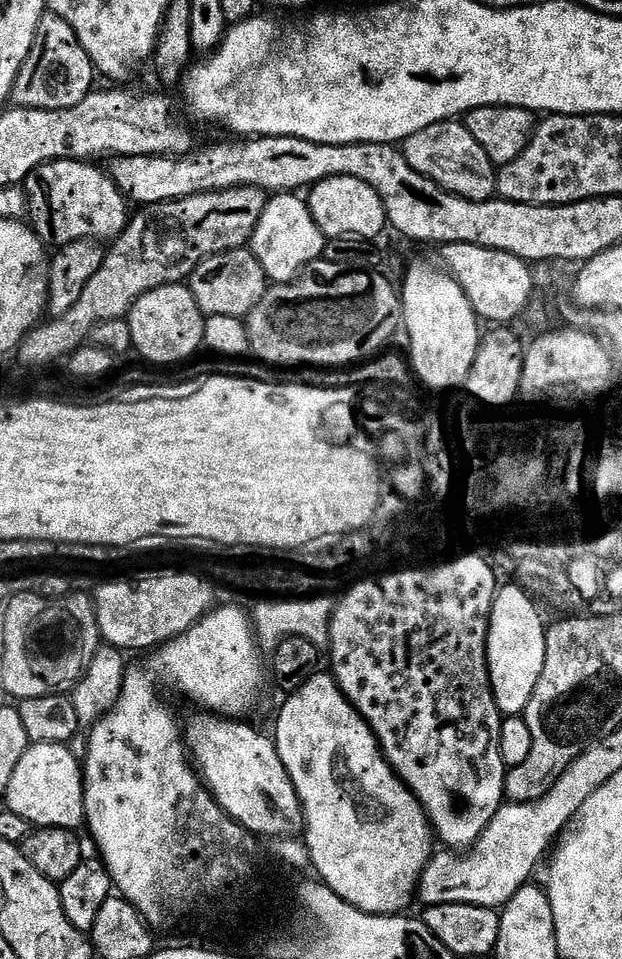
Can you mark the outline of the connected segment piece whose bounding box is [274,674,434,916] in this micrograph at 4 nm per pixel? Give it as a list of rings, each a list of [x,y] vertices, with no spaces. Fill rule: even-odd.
[[[317,674],[317,675],[315,675],[315,676],[312,676],[312,677],[310,677],[310,678],[309,678],[309,680],[308,680],[308,681],[306,681],[306,683],[304,683],[304,684],[303,684],[303,685],[302,685],[302,687],[300,687],[300,689],[299,689],[299,690],[298,690],[298,691],[296,691],[296,692],[294,692],[294,693],[291,693],[291,695],[289,695],[289,696],[288,696],[288,697],[287,697],[287,699],[285,699],[285,700],[288,700],[288,701],[286,701],[286,702],[285,702],[285,704],[284,704],[284,705],[282,705],[282,706],[281,706],[281,708],[280,708],[280,717],[278,717],[278,718],[277,718],[277,720],[276,720],[276,732],[275,732],[275,731],[274,731],[274,739],[275,739],[275,742],[276,742],[276,749],[277,749],[277,750],[278,750],[278,754],[279,754],[279,755],[280,755],[280,757],[281,757],[281,758],[282,758],[282,766],[283,766],[283,767],[284,767],[284,768],[285,768],[285,769],[286,769],[286,770],[287,770],[287,771],[288,771],[288,777],[289,777],[289,778],[291,778],[291,780],[292,780],[292,781],[293,781],[293,782],[294,782],[294,786],[295,786],[295,787],[296,787],[296,793],[297,793],[297,794],[298,794],[298,795],[300,795],[300,805],[302,805],[302,807],[303,807],[303,808],[304,808],[304,826],[305,826],[305,829],[306,829],[306,843],[307,843],[307,846],[308,846],[308,849],[309,849],[309,850],[310,850],[310,854],[311,854],[311,855],[312,855],[312,867],[313,867],[313,869],[314,869],[314,872],[315,872],[315,875],[317,875],[317,874],[318,874],[318,875],[320,875],[320,876],[317,876],[317,877],[319,877],[319,879],[320,879],[320,880],[321,880],[321,881],[323,881],[323,883],[325,883],[325,884],[327,884],[327,885],[328,885],[328,888],[329,888],[329,889],[330,889],[330,890],[334,890],[334,894],[338,894],[338,895],[339,895],[339,896],[340,896],[340,897],[341,897],[341,899],[343,899],[343,900],[345,900],[345,901],[346,901],[346,902],[347,902],[347,904],[349,904],[349,905],[350,905],[350,906],[354,906],[354,907],[355,907],[355,908],[357,908],[357,909],[358,909],[358,910],[362,910],[362,911],[363,911],[363,912],[366,912],[366,913],[368,913],[368,915],[369,915],[369,916],[394,916],[394,915],[397,915],[397,914],[404,914],[404,913],[407,913],[407,912],[408,912],[408,911],[409,911],[409,910],[408,910],[408,909],[407,909],[407,908],[408,908],[408,907],[410,907],[410,906],[411,906],[411,904],[412,904],[412,899],[413,899],[413,900],[414,900],[414,901],[415,901],[415,900],[416,900],[416,899],[417,899],[417,896],[418,896],[418,889],[419,889],[419,886],[420,886],[420,879],[421,879],[421,878],[422,878],[422,876],[423,876],[423,874],[424,874],[424,871],[425,871],[425,870],[427,870],[427,868],[428,868],[428,865],[429,865],[429,863],[430,863],[430,861],[431,861],[431,860],[432,860],[432,859],[433,859],[433,856],[434,856],[434,851],[433,851],[433,852],[432,852],[432,840],[433,840],[433,841],[434,841],[434,829],[433,829],[433,827],[432,827],[432,825],[431,825],[431,823],[430,823],[430,821],[429,821],[429,819],[428,819],[428,813],[427,813],[427,812],[425,812],[425,811],[424,811],[424,808],[423,808],[423,806],[422,806],[422,805],[420,805],[420,799],[419,799],[419,798],[418,798],[418,797],[416,797],[416,796],[415,796],[415,795],[414,795],[414,793],[412,793],[412,792],[411,792],[411,790],[410,790],[410,789],[408,789],[408,785],[407,785],[407,784],[405,784],[405,783],[404,783],[404,781],[403,781],[403,780],[401,780],[401,779],[400,779],[400,777],[399,777],[399,776],[397,776],[397,775],[396,775],[396,771],[394,771],[394,769],[393,769],[393,768],[392,768],[392,765],[391,765],[391,764],[389,764],[389,763],[388,763],[388,761],[387,761],[387,760],[385,760],[385,758],[384,758],[384,754],[383,754],[383,751],[382,751],[382,749],[381,749],[381,746],[380,746],[380,741],[379,741],[379,740],[377,740],[377,738],[376,738],[376,736],[375,736],[375,734],[373,734],[373,733],[372,733],[372,727],[371,727],[371,726],[370,726],[370,725],[368,725],[368,722],[367,722],[367,720],[365,720],[365,719],[364,719],[364,717],[363,717],[363,716],[361,716],[361,715],[360,715],[360,713],[359,713],[359,712],[357,712],[357,710],[356,710],[356,708],[355,708],[355,707],[354,707],[354,705],[353,705],[353,704],[352,704],[352,703],[351,703],[351,702],[350,702],[350,701],[348,701],[348,699],[346,699],[346,698],[345,698],[345,696],[344,696],[344,694],[343,694],[343,692],[341,692],[341,690],[340,690],[340,685],[339,685],[339,684],[337,684],[337,683],[336,683],[336,681],[335,681],[335,679],[333,679],[333,677],[332,677],[332,676],[331,676],[331,675],[328,675],[328,674],[325,674],[325,676],[323,676],[323,674]],[[340,744],[344,744],[344,752],[348,752],[348,754],[350,754],[350,752],[352,752],[352,754],[350,754],[350,756],[354,756],[354,760],[358,760],[358,762],[360,762],[360,764],[354,764],[354,768],[356,768],[356,774],[360,774],[360,778],[362,778],[362,784],[364,784],[364,786],[372,786],[372,790],[370,790],[370,792],[372,792],[372,794],[374,794],[374,804],[378,804],[378,802],[380,802],[380,806],[384,806],[384,808],[382,808],[382,810],[380,810],[380,812],[382,812],[382,814],[384,814],[384,810],[386,810],[386,808],[390,808],[390,814],[388,814],[388,820],[386,820],[386,818],[382,818],[382,820],[384,820],[384,822],[382,822],[382,824],[380,824],[380,826],[376,826],[376,824],[368,824],[368,820],[366,820],[366,814],[364,814],[364,810],[362,810],[362,806],[360,806],[360,804],[352,804],[352,802],[350,802],[350,798],[348,798],[348,794],[346,794],[346,792],[344,792],[344,786],[342,786],[342,782],[340,782],[340,778],[338,778],[338,776],[336,776],[336,782],[334,782],[334,786],[340,786],[340,794],[322,794],[322,782],[326,782],[326,778],[328,778],[328,782],[332,782],[332,774],[328,774],[328,776],[326,776],[326,774],[324,774],[324,772],[320,772],[320,774],[316,774],[316,752],[318,752],[318,754],[320,754],[320,762],[318,762],[318,764],[320,764],[320,768],[328,768],[328,764],[330,764],[330,762],[332,762],[332,756],[334,756],[334,750],[336,750],[336,748],[338,748],[338,746],[340,746]]]

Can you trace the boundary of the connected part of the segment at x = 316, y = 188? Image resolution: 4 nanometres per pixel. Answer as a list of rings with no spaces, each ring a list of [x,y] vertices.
[[[331,176],[313,184],[307,193],[308,209],[318,222],[322,234],[328,240],[371,240],[375,241],[388,224],[388,216],[382,206],[382,198],[366,182],[349,176]]]

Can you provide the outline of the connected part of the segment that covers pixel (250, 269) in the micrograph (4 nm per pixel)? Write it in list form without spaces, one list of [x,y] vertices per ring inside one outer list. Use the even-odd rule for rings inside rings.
[[[236,248],[233,252],[220,252],[203,260],[190,277],[190,287],[205,317],[247,317],[266,291],[266,277],[258,258],[251,250]]]

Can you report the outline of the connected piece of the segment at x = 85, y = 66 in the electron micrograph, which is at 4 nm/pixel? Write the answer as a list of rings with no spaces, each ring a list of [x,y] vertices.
[[[45,14],[40,19],[30,54],[16,75],[10,100],[18,108],[73,108],[93,91],[92,76],[94,77],[92,59],[88,57],[86,50],[82,50],[74,30],[70,30],[62,17]]]

